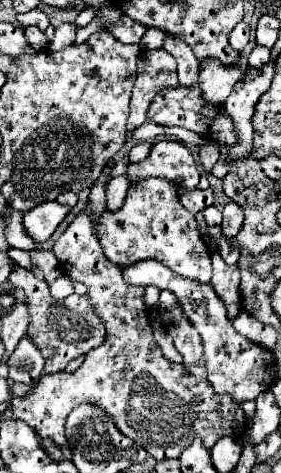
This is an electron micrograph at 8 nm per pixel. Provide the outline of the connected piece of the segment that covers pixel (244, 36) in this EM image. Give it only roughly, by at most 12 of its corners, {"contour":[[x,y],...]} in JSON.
{"contour":[[238,23],[230,33],[230,45],[242,51],[250,39],[250,27]]}

